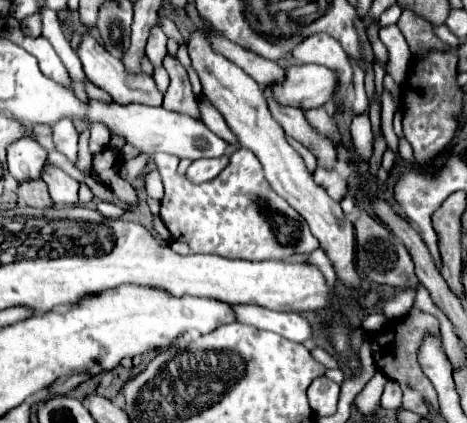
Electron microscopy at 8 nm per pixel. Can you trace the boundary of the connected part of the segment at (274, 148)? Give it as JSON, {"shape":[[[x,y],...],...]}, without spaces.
{"shape":[[[196,30],[188,40],[188,54],[192,58],[192,66],[200,76],[202,94],[224,116],[228,126],[238,136],[240,144],[256,154],[256,158],[264,166],[264,176],[270,182],[270,186],[284,200],[288,200],[288,204],[294,210],[298,210],[298,214],[308,222],[312,234],[320,240],[320,246],[326,250],[328,258],[332,260],[342,284],[348,288],[356,288],[360,278],[354,268],[354,226],[344,216],[340,204],[332,200],[324,192],[324,188],[320,188],[312,180],[312,174],[306,170],[302,156],[292,146],[288,146],[284,138],[284,130],[280,128],[280,124],[276,124],[272,114],[268,114],[268,104],[262,96],[262,88],[248,74],[244,74],[244,70],[240,70],[236,64],[218,56],[210,48],[210,42],[206,40],[204,32],[200,30]]]}

